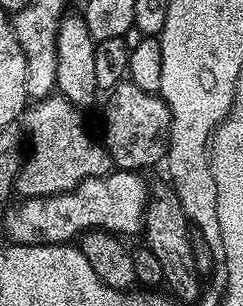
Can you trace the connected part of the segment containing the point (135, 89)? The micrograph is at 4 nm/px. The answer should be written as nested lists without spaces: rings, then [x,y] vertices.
[[[123,82],[109,89],[106,100],[106,140],[104,147],[114,159],[114,168],[118,170],[143,170],[153,164],[161,165],[166,153],[167,132],[170,124],[170,108],[161,95],[140,90],[140,86]]]

